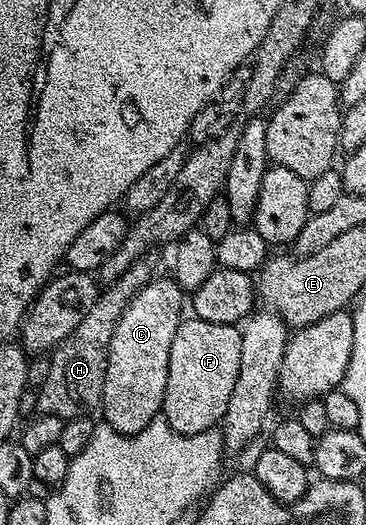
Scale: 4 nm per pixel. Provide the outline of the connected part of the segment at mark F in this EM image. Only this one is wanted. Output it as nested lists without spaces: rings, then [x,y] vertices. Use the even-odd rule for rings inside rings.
[[[196,317],[186,318],[171,341],[171,361],[167,369],[167,389],[161,406],[163,417],[175,429],[175,433],[194,435],[212,431],[224,420],[227,401],[235,390],[235,379],[239,377],[239,345],[241,332],[231,323],[212,323]]]

